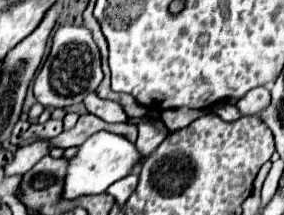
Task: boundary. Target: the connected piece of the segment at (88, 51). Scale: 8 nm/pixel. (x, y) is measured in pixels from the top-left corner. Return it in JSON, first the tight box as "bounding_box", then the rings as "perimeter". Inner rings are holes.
{"bounding_box":[35,24,103,108],"perimeter":[[[65,24],[59,26],[59,30],[53,36],[51,52],[39,70],[35,78],[35,98],[45,108],[65,108],[77,102],[83,102],[83,98],[93,92],[103,80],[101,72],[101,54],[99,48],[91,36],[91,32],[85,26],[73,26]]]}

